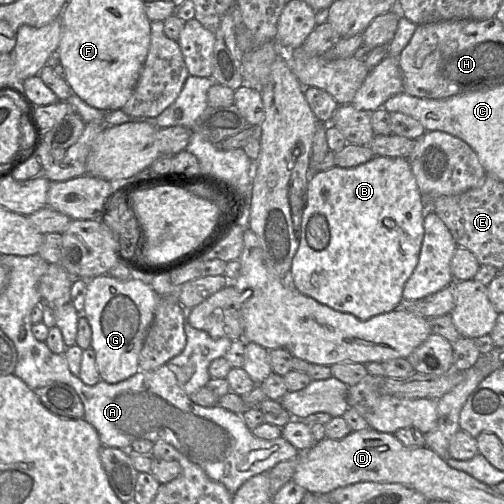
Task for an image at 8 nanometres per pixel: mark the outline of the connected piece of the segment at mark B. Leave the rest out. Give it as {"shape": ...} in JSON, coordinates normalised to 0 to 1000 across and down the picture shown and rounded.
{"shape":[[[746,308],[734,319],[704,331],[663,329],[645,339],[619,341],[609,367],[607,403],[599,423],[595,484],[581,510],[571,552],[597,583],[613,587],[667,617],[694,621],[716,637],[728,637],[742,627],[782,617],[800,599],[802,565],[829,522],[841,470],[843,423],[845,413],[837,401],[837,383],[827,369],[808,313]]]}

